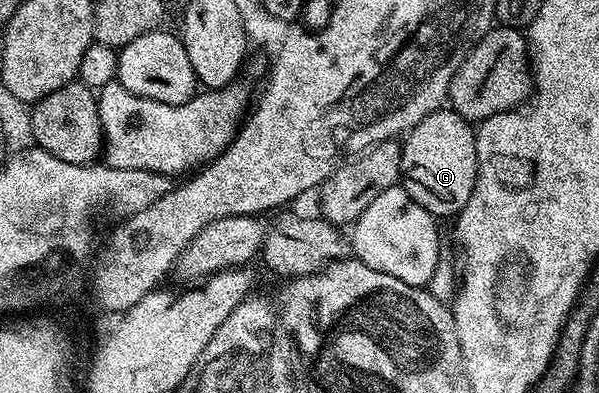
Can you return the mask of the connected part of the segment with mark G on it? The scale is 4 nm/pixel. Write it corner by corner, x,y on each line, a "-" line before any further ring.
440,108
425,116
407,131
401,145
401,185
436,219
450,219
469,204
475,182
481,173
481,163
475,143
476,127
456,111

